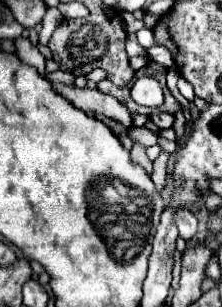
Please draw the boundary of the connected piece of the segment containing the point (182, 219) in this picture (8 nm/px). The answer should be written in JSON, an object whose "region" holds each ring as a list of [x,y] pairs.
{"region":[[[183,209],[183,211],[179,211],[175,221],[177,221],[177,227],[179,227],[179,235],[185,241],[191,241],[193,235],[197,233],[197,217],[189,209]]]}

